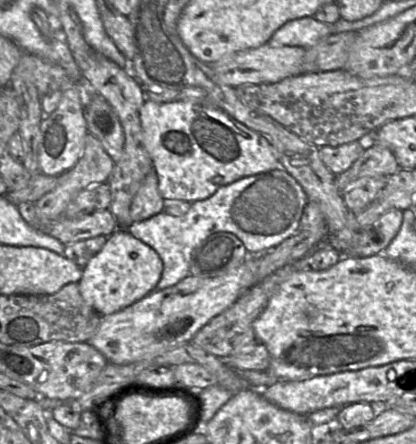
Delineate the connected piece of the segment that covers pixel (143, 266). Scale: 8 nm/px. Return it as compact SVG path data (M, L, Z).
M118 228L83 267L79 281L80 294L101 316L110 315L151 293L159 282L162 271L162 259L152 247L134 237L127 229Z

